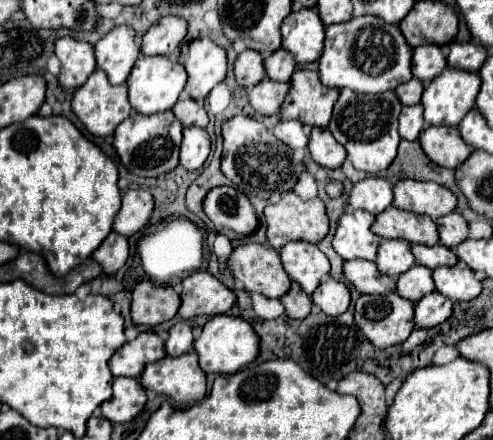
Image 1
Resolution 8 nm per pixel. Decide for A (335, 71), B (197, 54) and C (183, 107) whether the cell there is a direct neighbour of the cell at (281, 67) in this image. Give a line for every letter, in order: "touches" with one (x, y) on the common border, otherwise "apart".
A: apart
B: apart
C: apart

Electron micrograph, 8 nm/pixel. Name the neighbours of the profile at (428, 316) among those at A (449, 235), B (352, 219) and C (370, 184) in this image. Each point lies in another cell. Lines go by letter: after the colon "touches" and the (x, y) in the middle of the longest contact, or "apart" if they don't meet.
A: apart
B: apart
C: apart

